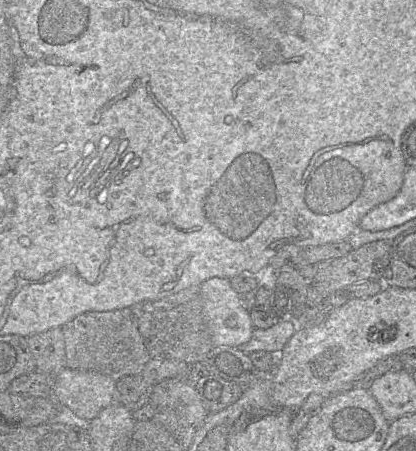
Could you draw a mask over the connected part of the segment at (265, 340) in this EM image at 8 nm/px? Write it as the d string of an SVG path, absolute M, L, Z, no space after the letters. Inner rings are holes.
M279 318L268 329L253 329L251 339L236 348L246 354L265 351L278 355L296 330L295 320Z

